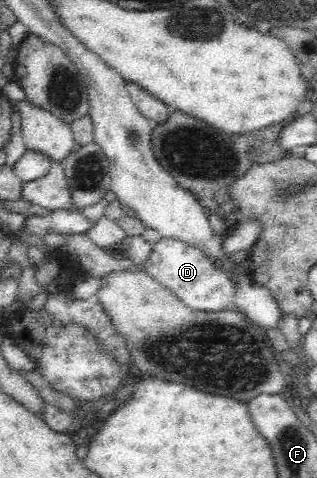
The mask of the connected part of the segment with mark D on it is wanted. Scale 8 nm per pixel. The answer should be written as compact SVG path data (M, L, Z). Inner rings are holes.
M161 237L150 245L149 256L146 262L142 263L143 271L152 277L152 280L173 291L184 305L206 313L218 313L234 307L235 289L227 271L212 265L213 261L201 249L172 237Z

